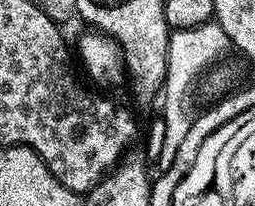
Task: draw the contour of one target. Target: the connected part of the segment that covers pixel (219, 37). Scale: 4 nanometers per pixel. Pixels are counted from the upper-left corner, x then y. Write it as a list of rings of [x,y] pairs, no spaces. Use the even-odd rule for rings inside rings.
[[[215,21],[193,26],[191,29],[172,30],[168,43],[168,69],[162,83],[161,98],[163,103],[163,135],[157,153],[156,172],[161,174],[171,168],[177,150],[198,117],[199,107],[191,91],[199,74],[202,75],[213,65],[231,44],[224,27]]]

